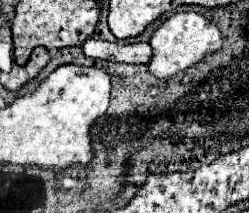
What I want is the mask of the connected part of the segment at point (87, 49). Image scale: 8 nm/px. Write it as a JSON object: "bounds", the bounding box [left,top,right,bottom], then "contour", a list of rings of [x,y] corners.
{"bounds":[83,38,151,64],"contour":[[[89,38],[83,42],[83,52],[89,58],[129,62],[129,64],[147,64],[151,58],[151,46],[147,42],[107,42]]]}

